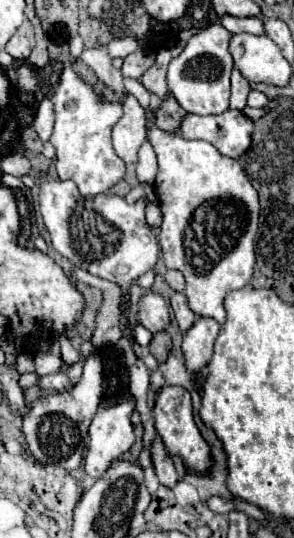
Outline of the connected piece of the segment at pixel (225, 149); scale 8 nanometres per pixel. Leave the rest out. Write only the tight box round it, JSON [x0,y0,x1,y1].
[180,109,254,157]

